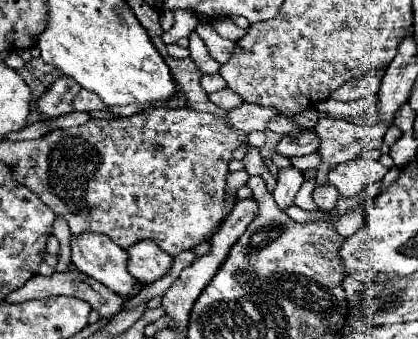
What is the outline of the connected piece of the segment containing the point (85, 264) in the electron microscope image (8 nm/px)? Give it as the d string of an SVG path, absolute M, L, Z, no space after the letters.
M101 233L73 235L71 261L81 273L101 281L119 295L129 295L133 291L135 279L127 271L127 253Z

